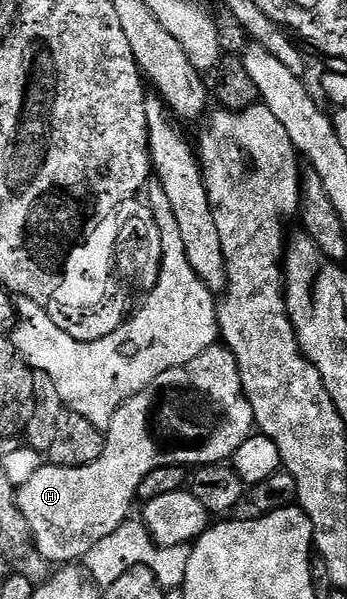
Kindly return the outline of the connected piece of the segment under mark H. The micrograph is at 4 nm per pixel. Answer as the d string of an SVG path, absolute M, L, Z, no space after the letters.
M214 346L203 350L199 358L191 358L191 362L157 375L139 394L119 406L108 426L103 454L99 454L95 462L74 468L60 468L58 464L46 463L31 475L29 482L20 485L17 504L23 510L23 518L27 518L39 554L43 554L50 565L81 562L99 549L99 542L107 534L115 534L115 530L130 519L132 512L129 511L135 505L139 486L151 470L172 464L204 466L232 461L239 446L243 446L245 439L254 432L251 402L243 390L235 354L224 346Z

